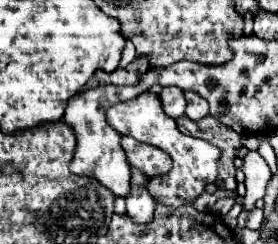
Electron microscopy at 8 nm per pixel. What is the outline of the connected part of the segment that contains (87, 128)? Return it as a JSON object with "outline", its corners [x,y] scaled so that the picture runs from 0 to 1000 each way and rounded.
{"outline":[[[504,332],[496,348],[475,357],[417,357],[417,348],[360,348],[345,365],[317,365],[273,406],[252,406],[237,463],[230,463],[230,504],[252,512],[273,545],[273,611],[266,611],[266,652],[252,668],[252,693],[266,717],[288,725],[331,725],[360,742],[381,775],[410,791],[410,807],[453,807],[468,791],[468,684],[460,660],[446,652],[446,619],[432,619],[432,553],[374,504],[381,447],[432,422],[496,398],[511,373],[532,373],[540,348],[525,332]]]}

